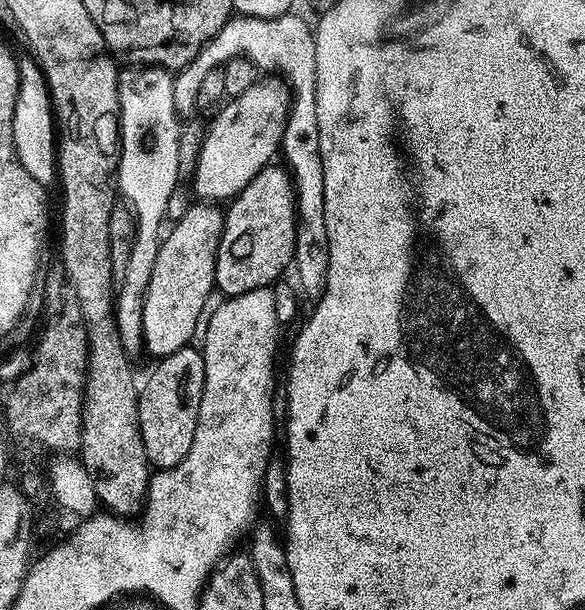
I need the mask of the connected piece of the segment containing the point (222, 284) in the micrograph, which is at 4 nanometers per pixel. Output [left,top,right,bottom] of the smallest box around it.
[216,162,298,297]

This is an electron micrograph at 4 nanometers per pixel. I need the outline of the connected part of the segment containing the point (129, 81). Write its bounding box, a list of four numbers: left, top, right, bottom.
[115,66,181,354]

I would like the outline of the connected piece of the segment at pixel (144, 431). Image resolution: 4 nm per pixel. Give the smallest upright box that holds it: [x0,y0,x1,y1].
[138,346,206,469]

